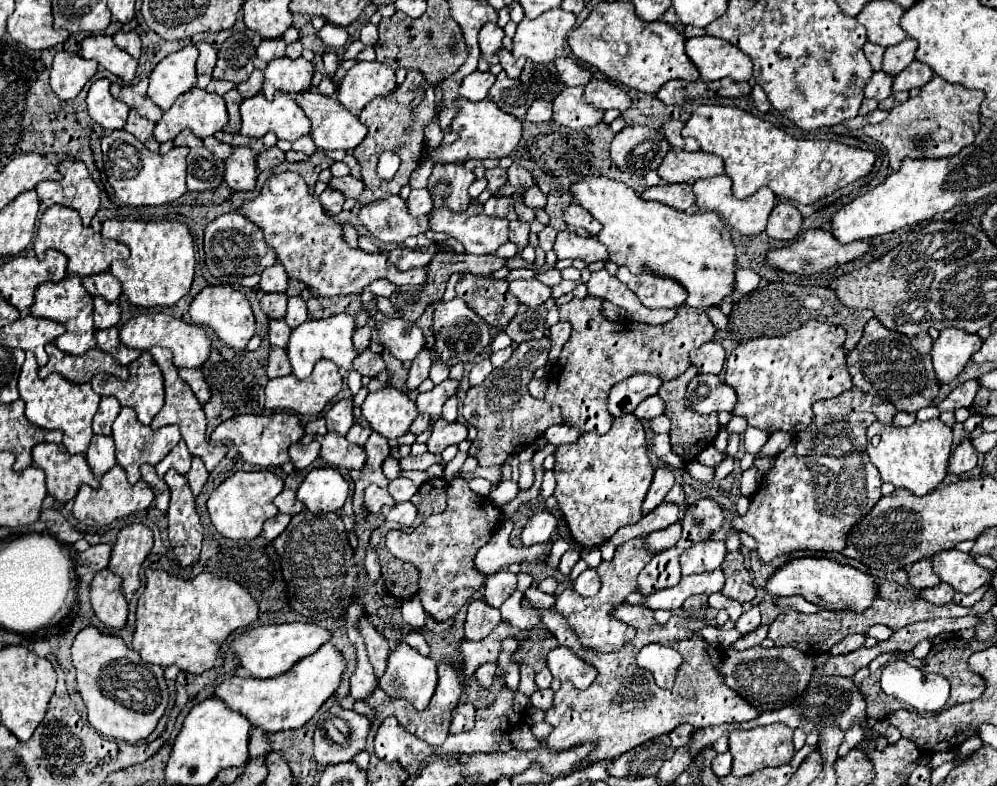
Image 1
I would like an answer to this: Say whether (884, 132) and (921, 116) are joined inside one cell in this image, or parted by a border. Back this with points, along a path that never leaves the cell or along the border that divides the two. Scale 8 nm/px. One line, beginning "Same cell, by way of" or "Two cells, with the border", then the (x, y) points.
Same cell, by way of (902, 126)

